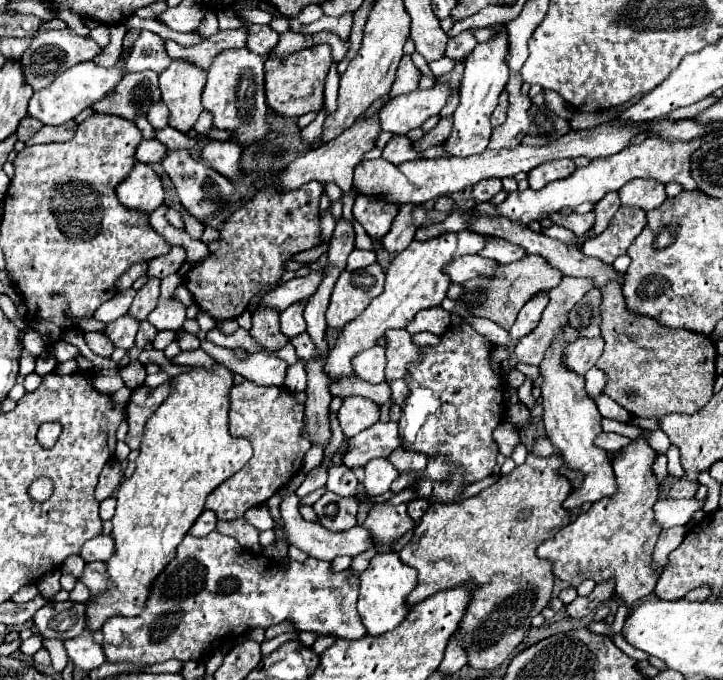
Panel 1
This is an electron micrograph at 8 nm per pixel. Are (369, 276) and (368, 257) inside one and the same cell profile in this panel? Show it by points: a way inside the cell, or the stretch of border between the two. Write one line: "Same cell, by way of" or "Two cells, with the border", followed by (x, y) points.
Two cells, with the border (345, 270), (357, 271), (358, 269), (363, 269), (364, 267), (377, 263)

